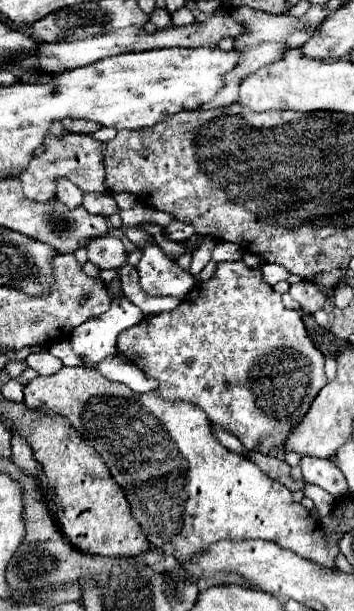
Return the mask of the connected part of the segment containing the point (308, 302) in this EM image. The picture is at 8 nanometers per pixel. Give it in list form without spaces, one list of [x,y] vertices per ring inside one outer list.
[[[301,281],[297,285],[291,285],[289,293],[301,305],[301,309],[305,313],[313,313],[317,309],[323,309],[323,303],[327,301],[327,293],[309,281]]]

